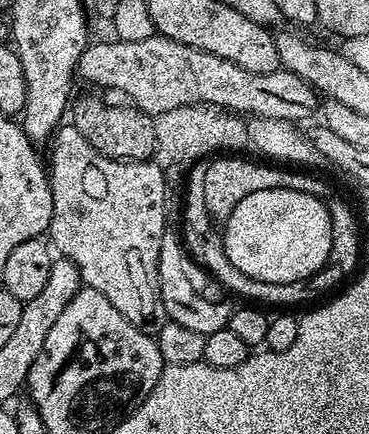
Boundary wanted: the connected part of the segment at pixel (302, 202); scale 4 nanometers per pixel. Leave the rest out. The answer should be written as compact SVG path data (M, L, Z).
M262 189L244 197L222 223L225 253L235 268L255 281L298 283L308 281L321 271L332 255L334 224L328 204L319 194L294 189Z

